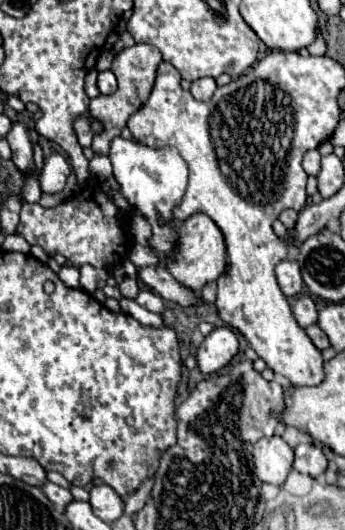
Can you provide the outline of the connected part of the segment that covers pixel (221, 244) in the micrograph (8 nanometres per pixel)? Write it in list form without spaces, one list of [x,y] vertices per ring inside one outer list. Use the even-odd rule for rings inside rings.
[[[194,213],[180,227],[180,261],[168,269],[182,285],[200,291],[208,281],[216,281],[226,269],[226,241],[220,227],[204,213]]]

